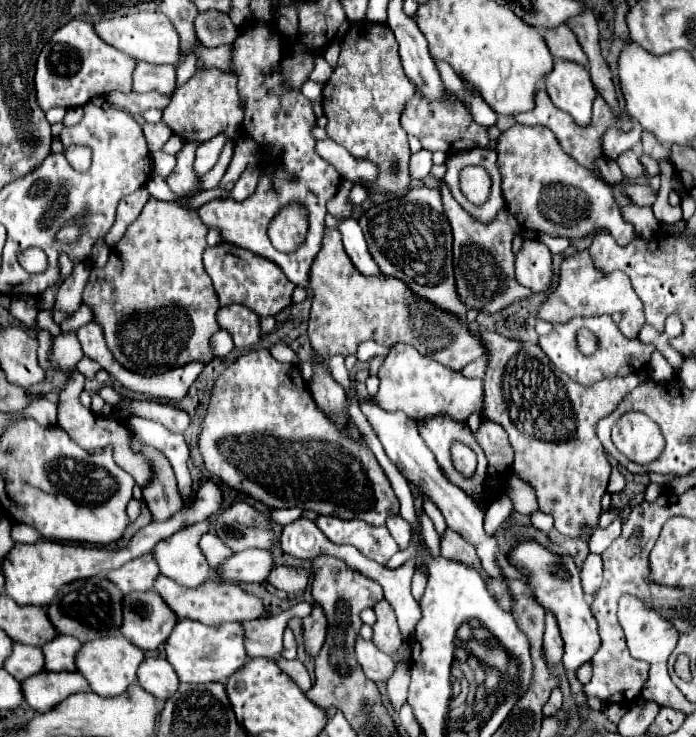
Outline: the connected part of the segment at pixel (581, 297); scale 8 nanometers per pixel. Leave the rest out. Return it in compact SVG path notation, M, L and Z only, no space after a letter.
M588 250L576 252L568 256L560 266L560 280L556 288L548 294L546 302L538 310L538 318L552 322L552 324L566 324L576 316L602 316L602 314L620 314L622 316L622 332L626 336L638 336L640 328L644 326L644 312L642 302L634 296L630 280L622 272L612 272L610 276L600 272Z

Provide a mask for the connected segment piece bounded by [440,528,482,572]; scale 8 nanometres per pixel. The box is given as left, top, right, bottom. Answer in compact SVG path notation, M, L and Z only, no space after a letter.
M446 528L446 532L440 536L440 552L442 552L442 556L446 556L446 558L450 558L450 560L462 560L464 564L474 564L474 568L478 568L478 570L482 572L480 560L478 560L478 556L476 556L474 546L468 544L466 540L462 540L462 536L458 536L458 532L454 532L454 530L450 530L450 528Z

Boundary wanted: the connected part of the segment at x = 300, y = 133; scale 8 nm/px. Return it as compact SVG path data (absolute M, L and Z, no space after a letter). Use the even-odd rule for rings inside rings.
M254 24L250 32L242 32L234 42L234 68L238 72L238 91L244 106L246 106L246 118L248 124L244 124L244 130L252 134L254 140L262 146L272 146L268 152L268 160L280 162L278 168L268 166L260 178L260 184L256 192L246 200L236 201L232 197L215 198L202 205L198 210L204 224L208 228L220 228L224 242L236 244L240 248L246 248L258 256L264 256L278 264L282 272L292 280L296 286L310 284L310 266L314 256L318 254L322 236L324 236L324 216L326 216L326 202L336 194L340 174L332 164L322 160L314 150L314 136L310 134L312 126L316 124L316 118L310 108L310 100L300 94L300 90L286 92L282 86L282 74L280 74L280 32L272 32L272 28L266 28L266 24ZM288 176L296 176L296 182L288 182ZM286 204L300 204L308 210L308 232L304 242L298 246L298 250L284 254L276 250L268 238L268 224L272 218L284 208Z

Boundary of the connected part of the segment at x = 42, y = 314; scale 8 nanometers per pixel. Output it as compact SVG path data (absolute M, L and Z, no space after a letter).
M40 310L37 313L37 326L40 330L48 330L52 335L60 334L59 325L55 324L52 318L52 311Z

